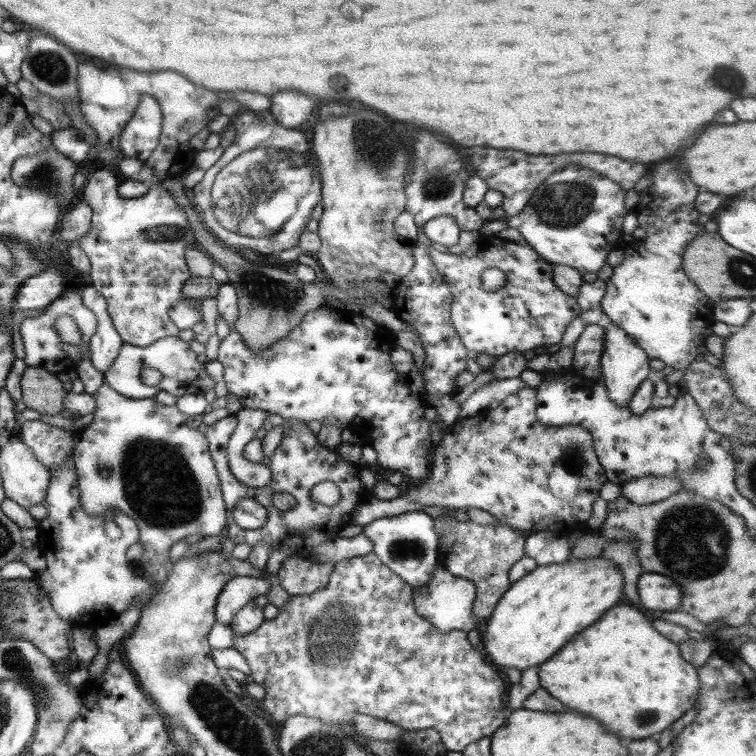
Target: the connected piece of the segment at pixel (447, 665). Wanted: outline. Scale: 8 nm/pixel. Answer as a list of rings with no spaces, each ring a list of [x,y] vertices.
[[[369,552],[365,556],[356,556],[335,562],[324,588],[311,592],[311,594],[290,596],[286,606],[279,607],[275,616],[264,620],[253,632],[243,633],[240,636],[233,632],[233,648],[241,653],[249,667],[248,680],[265,689],[261,703],[263,710],[273,720],[273,724],[281,726],[285,719],[293,715],[305,715],[309,718],[315,717],[327,725],[345,727],[345,725],[353,724],[351,717],[355,713],[359,713],[395,724],[403,731],[433,728],[439,733],[443,746],[453,752],[461,752],[467,744],[481,737],[490,737],[506,718],[503,705],[503,694],[505,694],[503,678],[497,673],[497,668],[487,662],[485,655],[473,648],[462,631],[441,633],[429,621],[417,615],[412,604],[411,591],[410,585],[393,574],[372,552]]]

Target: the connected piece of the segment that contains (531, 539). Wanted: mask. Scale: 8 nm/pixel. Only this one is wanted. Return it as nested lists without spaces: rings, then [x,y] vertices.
[[[550,530],[529,533],[524,540],[524,554],[533,559],[535,563],[537,563],[537,566],[561,564],[571,559],[569,542],[567,541],[566,534]]]

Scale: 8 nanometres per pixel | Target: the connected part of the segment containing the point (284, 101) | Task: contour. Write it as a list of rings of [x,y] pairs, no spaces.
[[[281,90],[273,94],[269,100],[271,100],[269,112],[273,114],[277,124],[285,128],[295,128],[301,122],[305,122],[315,106],[315,100],[301,94],[299,90]]]

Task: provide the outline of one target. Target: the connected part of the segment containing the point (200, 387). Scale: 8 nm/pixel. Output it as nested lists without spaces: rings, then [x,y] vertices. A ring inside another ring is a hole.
[[[177,336],[161,338],[145,347],[123,343],[110,370],[101,376],[108,388],[129,399],[153,399],[159,392],[171,394],[176,399],[185,394],[203,396],[214,386],[212,378],[204,370],[204,364],[197,362],[196,354],[190,350],[188,343],[182,342]],[[143,368],[152,368],[161,373],[161,379],[155,387],[142,384],[139,375]]]

